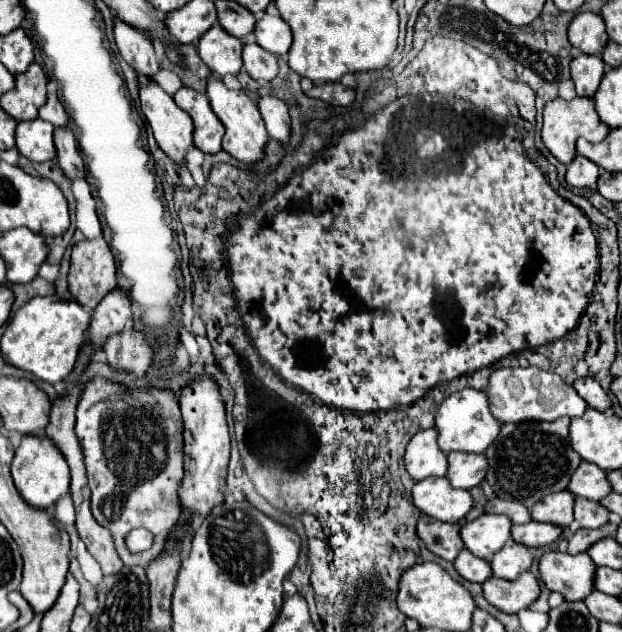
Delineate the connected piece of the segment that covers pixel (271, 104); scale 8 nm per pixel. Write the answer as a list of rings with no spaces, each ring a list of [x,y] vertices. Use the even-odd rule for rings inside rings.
[[[271,95],[259,97],[257,107],[263,115],[263,121],[266,126],[269,137],[287,143],[289,141],[289,133],[291,133],[291,117],[287,111],[287,105]]]

